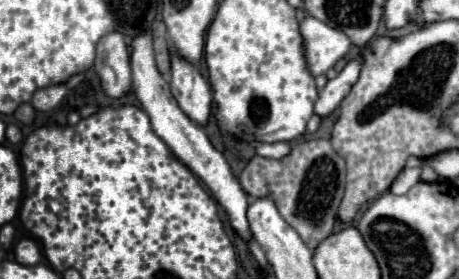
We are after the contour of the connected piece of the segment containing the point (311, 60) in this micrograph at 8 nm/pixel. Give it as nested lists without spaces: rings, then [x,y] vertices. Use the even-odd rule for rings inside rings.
[[[312,16],[300,20],[300,34],[306,50],[306,70],[310,70],[314,78],[326,74],[326,70],[350,50],[350,38],[346,34]]]

